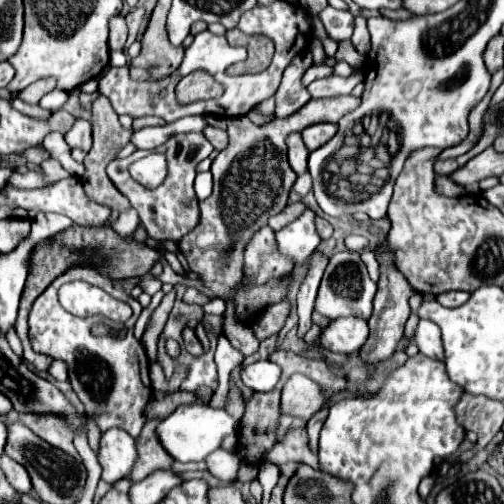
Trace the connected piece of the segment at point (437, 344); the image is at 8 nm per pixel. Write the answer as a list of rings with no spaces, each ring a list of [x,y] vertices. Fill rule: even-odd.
[[[422,319],[422,321],[418,323],[416,335],[414,335],[414,343],[418,345],[420,353],[424,353],[424,355],[428,355],[428,357],[432,357],[432,359],[444,361],[440,331],[438,331],[438,325],[434,325],[432,321]]]

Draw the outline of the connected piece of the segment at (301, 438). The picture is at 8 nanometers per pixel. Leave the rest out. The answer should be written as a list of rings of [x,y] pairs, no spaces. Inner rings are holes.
[[[306,429],[288,431],[284,441],[276,443],[274,449],[270,451],[270,455],[266,455],[266,459],[274,465],[282,465],[282,463],[288,463],[288,461],[298,461],[298,463],[306,463],[306,465],[318,469],[318,457],[308,449]]]

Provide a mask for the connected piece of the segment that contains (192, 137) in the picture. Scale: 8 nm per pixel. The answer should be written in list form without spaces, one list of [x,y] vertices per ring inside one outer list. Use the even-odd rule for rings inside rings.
[[[186,133],[186,135],[174,135],[170,137],[162,147],[156,147],[154,151],[136,151],[126,159],[114,159],[112,163],[108,163],[106,173],[110,175],[110,181],[114,183],[114,187],[118,187],[118,191],[122,195],[126,195],[126,199],[130,201],[130,205],[138,211],[140,215],[140,225],[146,229],[150,239],[156,241],[174,241],[178,243],[184,235],[188,235],[198,223],[200,223],[200,209],[198,209],[198,199],[194,193],[194,177],[196,177],[196,165],[206,159],[212,153],[212,145],[210,141],[202,135],[202,133]],[[150,153],[164,153],[166,155],[166,179],[162,185],[158,185],[156,189],[146,189],[144,185],[138,185],[130,173],[128,173],[128,165],[134,163],[140,157],[146,157]]]

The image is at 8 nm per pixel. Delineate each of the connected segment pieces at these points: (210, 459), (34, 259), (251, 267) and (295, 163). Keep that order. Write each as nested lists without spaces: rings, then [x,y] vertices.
[[[218,449],[216,453],[212,451],[206,459],[206,471],[214,477],[218,477],[220,481],[226,483],[234,483],[236,481],[236,473],[240,467],[240,459],[236,457],[236,453],[228,453],[224,449]]]
[[[70,225],[68,229],[60,231],[58,235],[40,241],[32,249],[32,255],[30,255],[30,273],[28,273],[28,279],[26,279],[26,287],[24,287],[24,293],[22,293],[22,299],[20,299],[20,309],[18,309],[18,319],[16,319],[16,333],[20,335],[22,345],[24,345],[24,359],[28,363],[32,363],[38,371],[48,371],[50,363],[54,361],[48,355],[38,355],[36,351],[32,351],[32,347],[28,343],[28,313],[30,313],[34,299],[58,275],[62,275],[62,271],[66,271],[66,267],[74,267],[74,263],[90,263],[90,267],[98,267],[98,271],[102,271],[102,275],[106,275],[108,279],[130,279],[130,277],[144,277],[146,273],[150,273],[150,269],[158,261],[160,261],[158,251],[146,247],[144,243],[122,239],[120,235],[116,235],[106,225],[102,225],[102,227]]]
[[[262,227],[248,243],[244,253],[244,273],[246,279],[256,285],[266,283],[268,279],[288,275],[294,269],[294,263],[286,259],[278,251],[278,243],[274,239],[274,231],[270,227]]]
[[[290,133],[286,137],[286,147],[288,147],[288,163],[290,167],[294,169],[296,175],[302,175],[306,173],[308,169],[308,149],[302,141],[302,135],[300,133]]]

